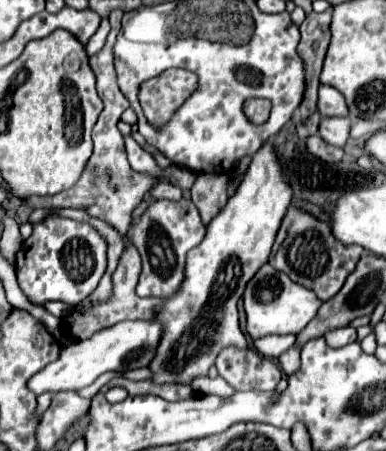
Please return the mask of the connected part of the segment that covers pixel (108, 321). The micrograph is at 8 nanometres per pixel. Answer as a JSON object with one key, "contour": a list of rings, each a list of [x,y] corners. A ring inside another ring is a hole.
{"contour":[[[126,244],[122,256],[118,260],[118,266],[112,274],[112,296],[106,302],[100,302],[98,306],[86,310],[86,312],[80,312],[78,308],[70,308],[62,318],[62,330],[66,332],[66,336],[70,336],[74,342],[78,342],[78,340],[90,338],[98,330],[118,324],[122,320],[152,320],[154,310],[162,304],[162,298],[138,298],[134,294],[138,274],[140,274],[140,254],[132,244]]]}

